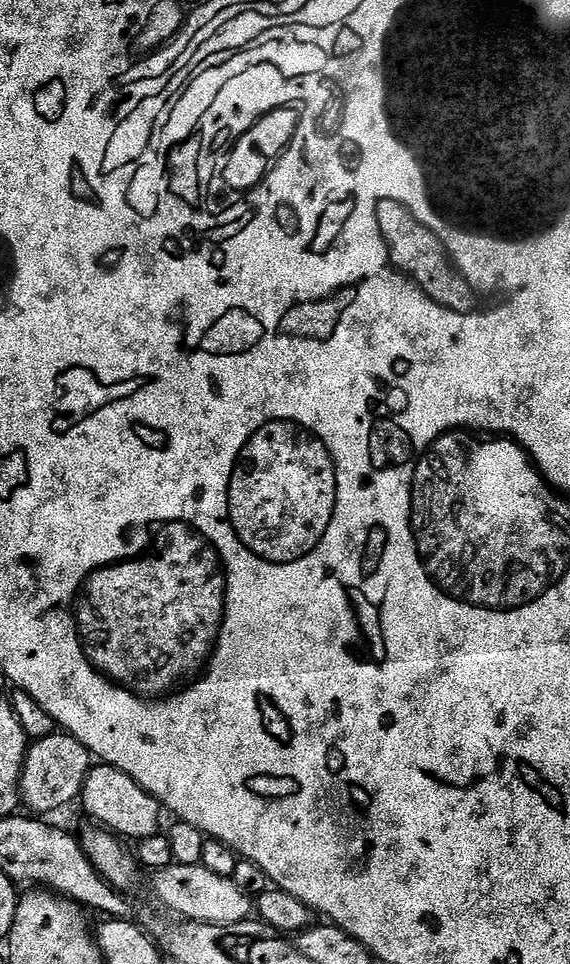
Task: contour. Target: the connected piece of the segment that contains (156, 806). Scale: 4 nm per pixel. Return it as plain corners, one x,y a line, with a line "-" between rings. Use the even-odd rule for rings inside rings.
103,762
97,763
88,772
84,783
82,801
84,808
93,816
99,827
121,837
129,836
132,842
139,842
157,835
160,828
160,812
162,806
134,778
130,778
122,770
112,768

